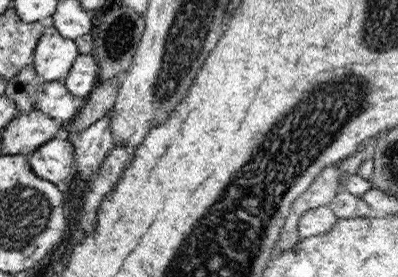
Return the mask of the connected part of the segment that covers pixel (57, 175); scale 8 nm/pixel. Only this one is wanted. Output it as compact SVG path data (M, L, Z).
M71 137L51 139L27 156L35 175L55 185L73 173L75 148Z

